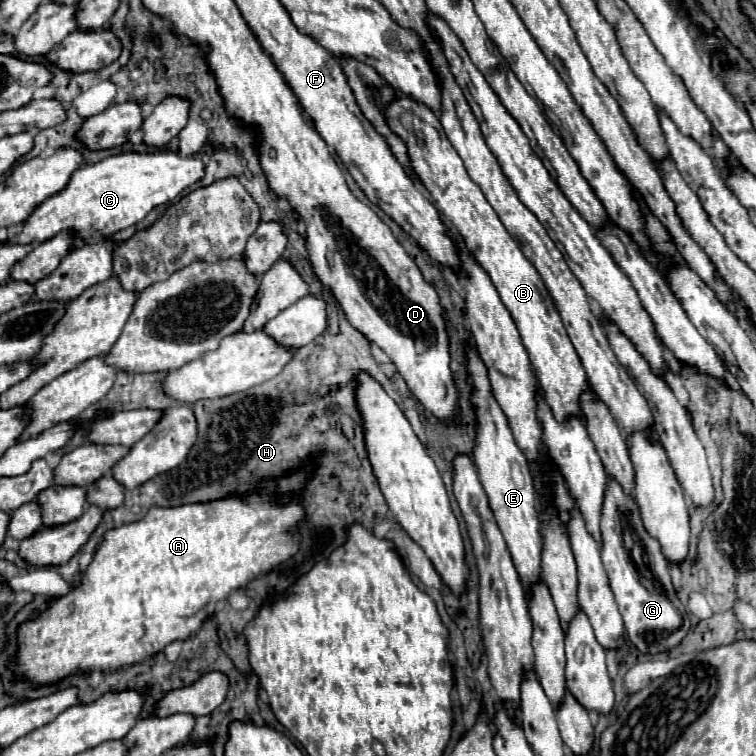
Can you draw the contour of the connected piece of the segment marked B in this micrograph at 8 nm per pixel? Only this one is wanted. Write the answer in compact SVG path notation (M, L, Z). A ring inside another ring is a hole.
M399 95L387 107L387 121L391 129L407 143L411 167L423 181L425 189L431 193L437 209L441 209L451 225L457 227L475 261L489 273L503 305L507 307L517 325L521 341L529 353L531 367L535 369L535 377L545 393L553 415L557 417L557 421L565 421L569 415L583 417L579 397L589 387L587 375L575 347L569 341L569 335L561 323L553 299L545 289L541 275L531 265L531 261L525 259L517 241L507 233L501 219L485 199L483 191L467 175L461 157L455 153L455 147L443 133L439 117L427 105L415 103L415 99L411 97Z

